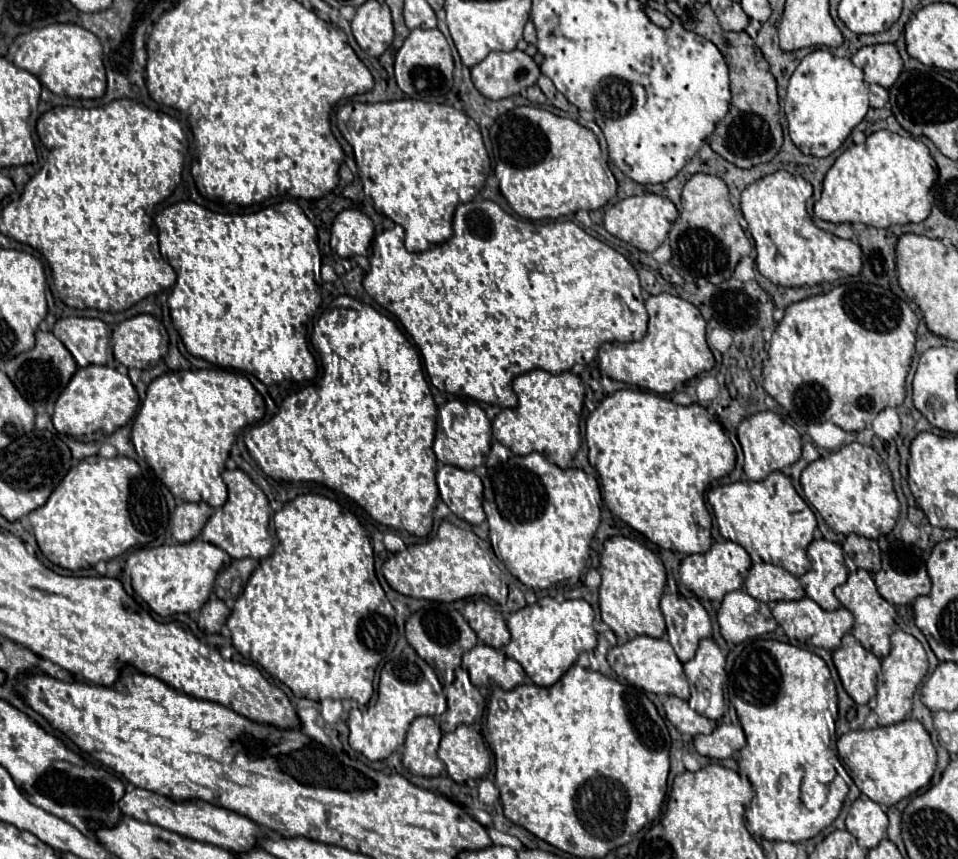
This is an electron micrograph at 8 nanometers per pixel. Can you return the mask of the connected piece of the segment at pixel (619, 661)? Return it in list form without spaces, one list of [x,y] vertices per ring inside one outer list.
[[[639,635],[623,645],[617,645],[609,651],[609,657],[607,657],[609,665],[613,667],[613,671],[627,679],[629,683],[649,691],[649,693],[665,693],[665,695],[677,695],[679,699],[688,701],[689,706],[695,709],[697,705],[697,697],[695,693],[691,691],[691,685],[687,683],[687,677],[685,677],[685,663],[681,663],[677,659],[677,655],[673,653],[673,647],[669,645],[669,641],[665,639],[653,639],[653,637],[647,637],[647,635]]]

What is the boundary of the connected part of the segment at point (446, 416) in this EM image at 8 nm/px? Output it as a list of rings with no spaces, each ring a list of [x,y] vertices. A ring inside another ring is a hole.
[[[453,399],[439,407],[433,451],[440,463],[455,465],[459,469],[475,469],[481,463],[485,463],[489,449],[491,449],[491,421],[475,401]]]

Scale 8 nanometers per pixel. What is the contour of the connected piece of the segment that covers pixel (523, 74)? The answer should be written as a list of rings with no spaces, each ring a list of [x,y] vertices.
[[[493,51],[481,63],[471,67],[471,79],[477,91],[489,99],[505,99],[537,83],[539,65],[523,51]]]

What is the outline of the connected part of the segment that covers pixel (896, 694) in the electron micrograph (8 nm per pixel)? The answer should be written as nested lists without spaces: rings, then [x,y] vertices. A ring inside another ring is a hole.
[[[895,631],[891,635],[891,653],[889,657],[882,660],[883,682],[879,682],[877,687],[877,723],[881,727],[899,723],[907,719],[911,713],[911,703],[913,703],[913,693],[917,691],[917,685],[921,679],[927,675],[927,655],[923,645],[909,633],[905,631]]]

